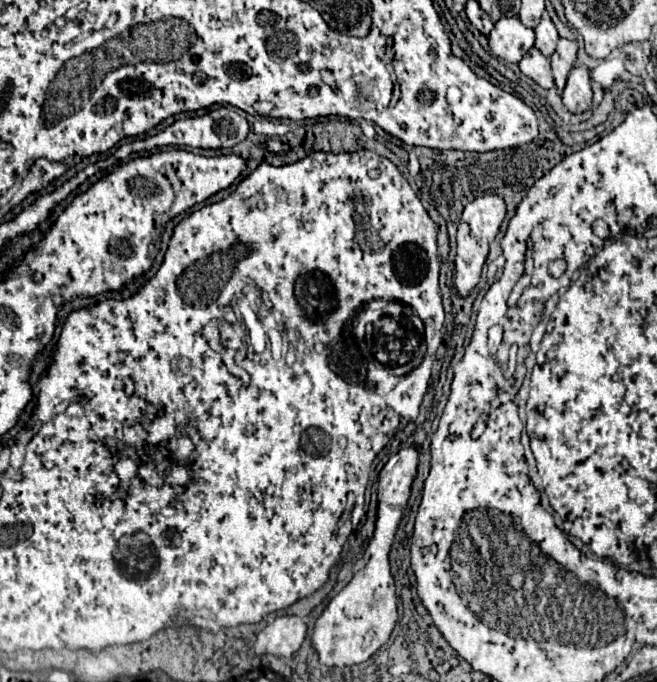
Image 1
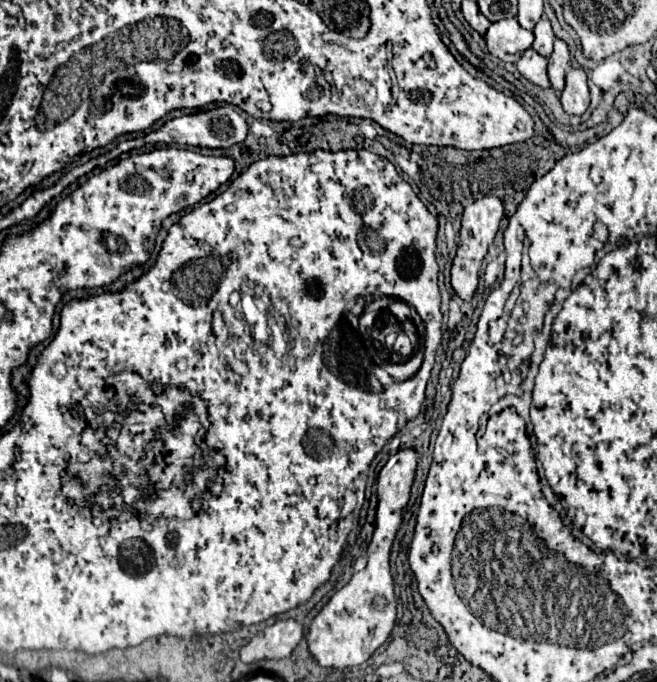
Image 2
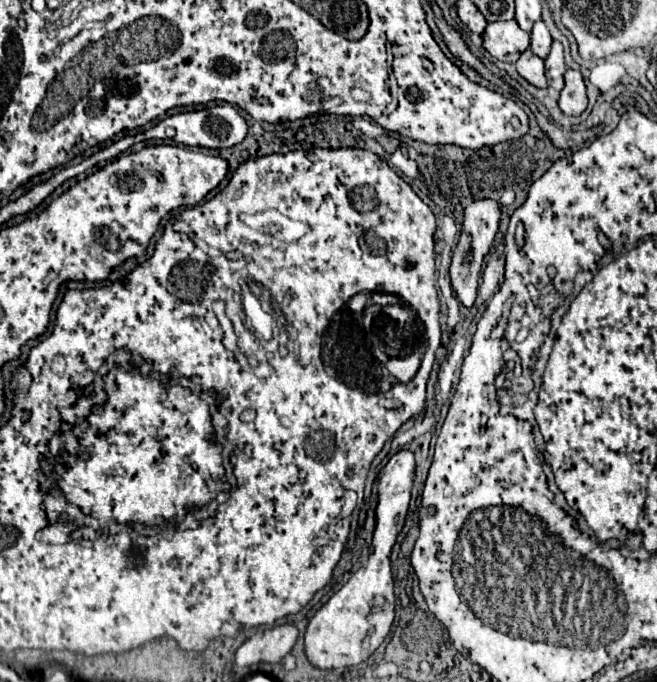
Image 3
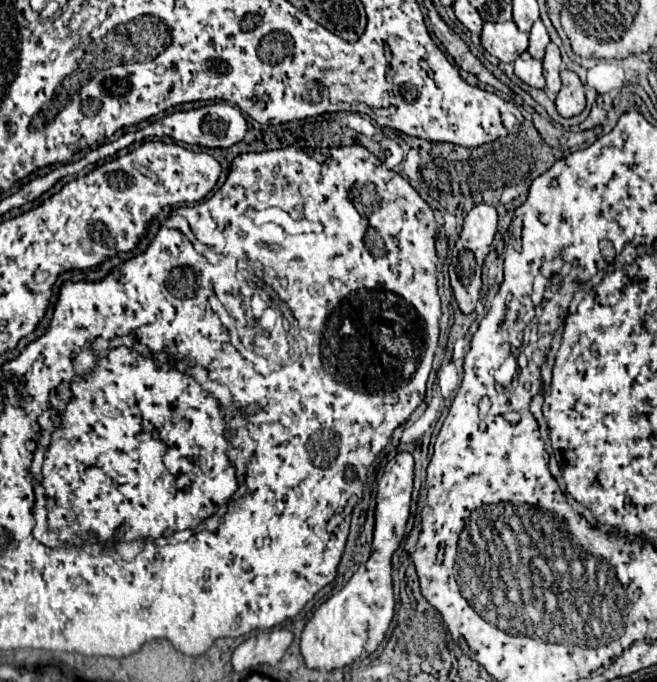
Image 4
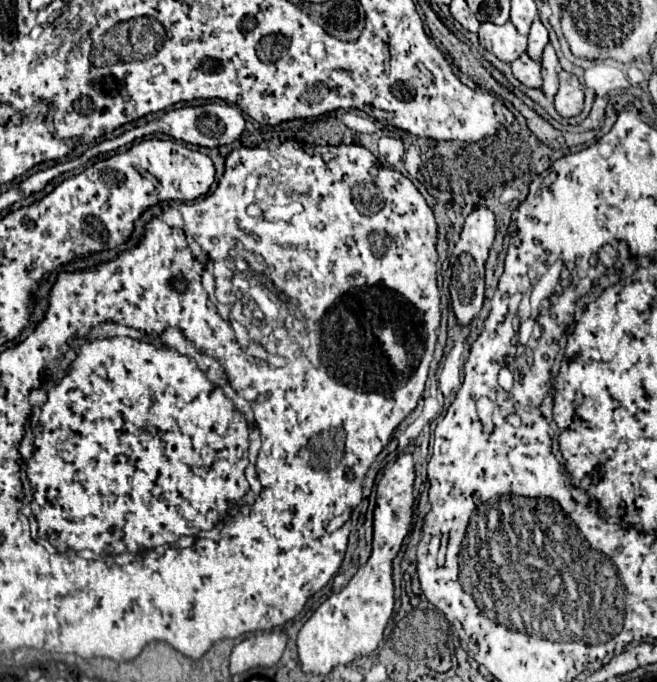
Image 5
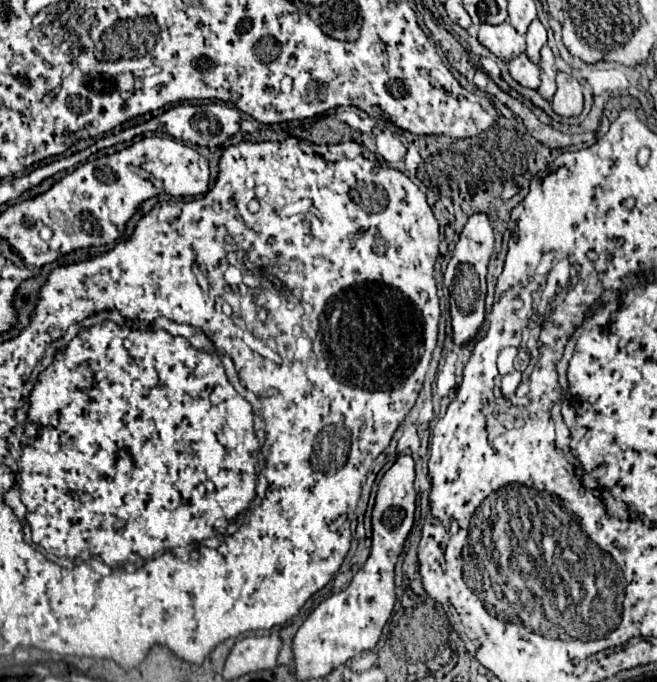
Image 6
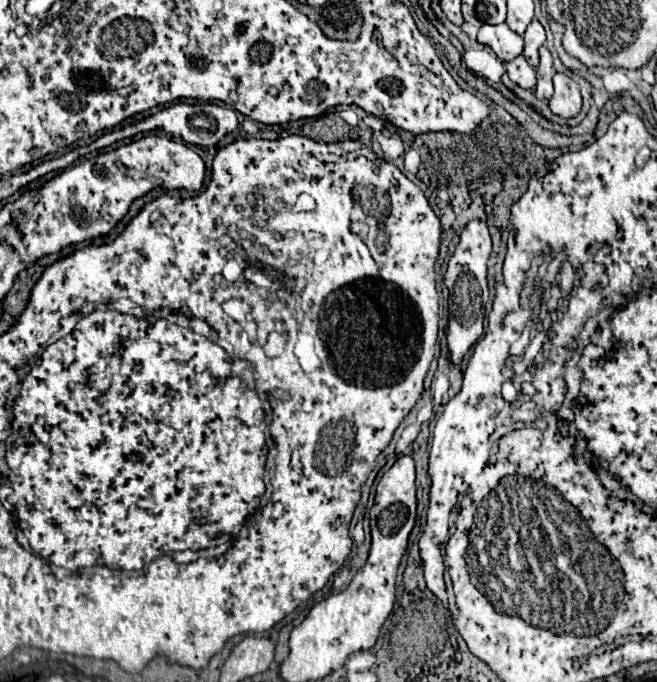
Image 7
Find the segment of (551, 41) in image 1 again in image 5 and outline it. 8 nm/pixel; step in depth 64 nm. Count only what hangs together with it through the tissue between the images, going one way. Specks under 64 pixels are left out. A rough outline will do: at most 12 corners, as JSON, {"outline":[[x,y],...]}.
{"outline":[[536,18],[528,34],[528,56],[540,62],[548,30]]}

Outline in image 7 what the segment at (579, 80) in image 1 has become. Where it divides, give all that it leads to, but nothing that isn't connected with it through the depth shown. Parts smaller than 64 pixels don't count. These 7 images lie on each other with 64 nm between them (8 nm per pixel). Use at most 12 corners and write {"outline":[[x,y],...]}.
{"outline":[[566,74],[554,76],[548,106],[562,118],[582,108],[578,84]]}

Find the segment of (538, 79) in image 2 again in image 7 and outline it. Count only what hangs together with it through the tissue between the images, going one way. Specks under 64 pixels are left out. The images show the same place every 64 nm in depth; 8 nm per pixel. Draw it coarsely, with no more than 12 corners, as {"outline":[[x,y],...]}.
{"outline":[[514,58],[506,72],[514,84],[526,90],[536,86],[536,70]]}

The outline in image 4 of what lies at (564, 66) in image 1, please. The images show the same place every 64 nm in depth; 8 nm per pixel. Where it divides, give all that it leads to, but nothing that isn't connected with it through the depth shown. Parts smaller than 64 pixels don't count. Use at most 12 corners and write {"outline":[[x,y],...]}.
{"outline":[[548,44],[544,64],[546,92],[550,100],[560,92],[560,50]]}

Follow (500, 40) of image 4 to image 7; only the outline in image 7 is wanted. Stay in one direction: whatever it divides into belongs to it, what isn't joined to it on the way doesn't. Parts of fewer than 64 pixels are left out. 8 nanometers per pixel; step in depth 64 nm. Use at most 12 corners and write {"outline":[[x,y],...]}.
{"outline":[[484,24],[478,42],[502,62],[522,54],[524,40],[506,24]]}

